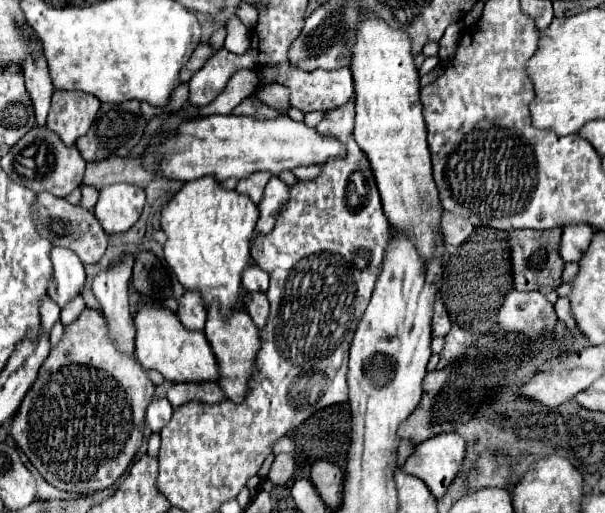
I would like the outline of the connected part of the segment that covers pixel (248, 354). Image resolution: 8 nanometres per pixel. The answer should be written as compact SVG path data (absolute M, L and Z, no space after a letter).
M211 308L211 312L207 312L207 324L205 324L203 332L215 352L215 358L221 364L219 366L221 368L221 378L219 378L221 390L227 394L229 400L243 402L247 396L247 382L255 368L255 356L261 346L259 328L253 324L253 320L247 312L235 312L235 316L231 316L231 320L227 320L227 324L223 324L223 320L219 320L219 312L215 312L215 308Z

